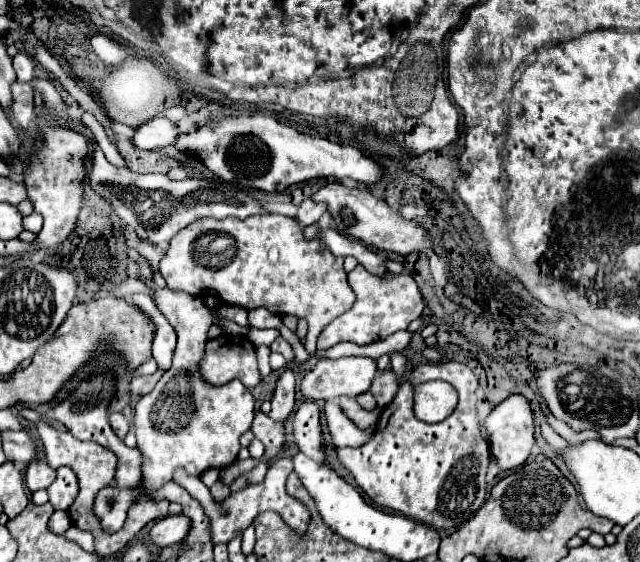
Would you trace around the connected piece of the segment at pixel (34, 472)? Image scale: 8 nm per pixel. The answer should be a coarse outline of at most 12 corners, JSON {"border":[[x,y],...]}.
{"border":[[45,460],[29,464],[25,482],[31,492],[49,488],[55,468]]}

